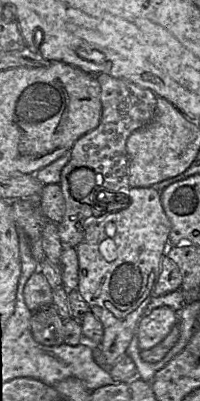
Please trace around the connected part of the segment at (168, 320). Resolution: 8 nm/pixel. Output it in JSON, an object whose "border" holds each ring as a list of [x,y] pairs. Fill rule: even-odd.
{"border":[[[161,306],[144,314],[137,327],[140,350],[150,349],[160,343],[177,322],[177,312],[168,306]]]}

